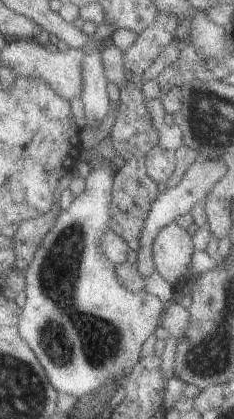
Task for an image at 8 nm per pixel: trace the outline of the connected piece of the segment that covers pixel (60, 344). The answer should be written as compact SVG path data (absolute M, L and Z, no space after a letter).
M100 163L98 167L90 169L90 173L84 178L84 190L82 193L74 198L72 203L68 205L68 209L60 211L46 235L42 237L42 241L40 241L30 264L22 271L24 277L23 291L26 296L26 301L24 301L24 305L22 305L20 314L17 318L18 336L23 342L26 341L26 343L28 343L28 347L30 347L32 353L36 355L36 359L40 361L40 365L44 367L44 371L46 371L46 379L48 379L50 386L54 387L54 390L58 394L69 394L76 399L86 394L96 395L103 390L104 381L106 381L106 379L112 379L112 377L116 377L116 375L124 375L124 373L128 373L128 369L132 369L140 357L138 351L140 351L142 341L145 341L147 337L159 327L159 318L165 307L164 302L160 301L158 297L146 293L146 291L141 290L134 293L126 291L126 289L118 283L118 279L116 279L116 273L114 273L115 266L112 265L112 263L102 255L102 251L100 251L100 239L102 239L102 235L109 230L110 225L109 209L114 173L115 168L106 165L106 163Z

